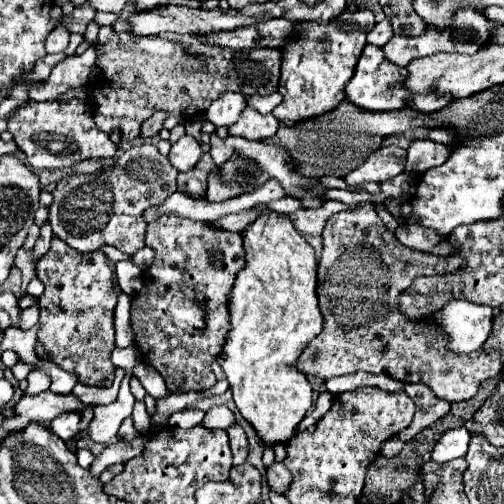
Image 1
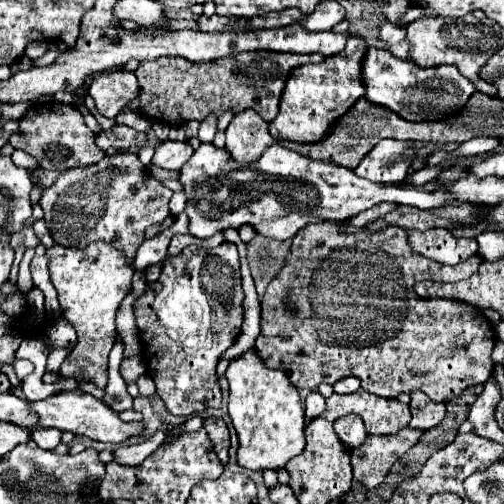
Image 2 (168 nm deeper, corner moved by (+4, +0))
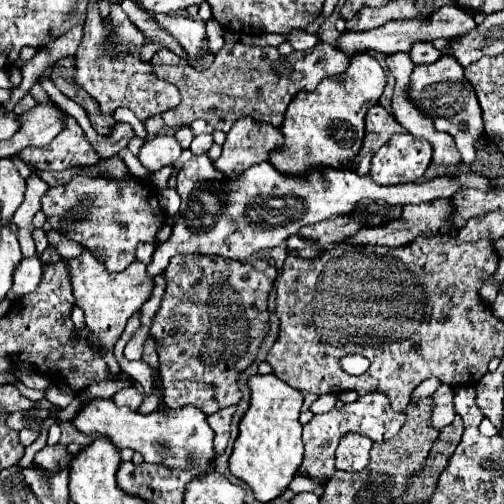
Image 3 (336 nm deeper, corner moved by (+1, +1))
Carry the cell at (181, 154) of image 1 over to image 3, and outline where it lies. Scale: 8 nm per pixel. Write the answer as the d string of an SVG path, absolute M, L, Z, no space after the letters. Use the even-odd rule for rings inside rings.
M155 136L149 142L145 142L137 158L149 172L155 172L155 170L161 170L163 166L173 164L181 154L183 154L183 148L173 136Z

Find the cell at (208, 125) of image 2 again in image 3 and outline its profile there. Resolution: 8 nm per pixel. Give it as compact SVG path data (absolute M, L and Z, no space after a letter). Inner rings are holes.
M199 134L199 136L195 136L193 142L191 142L191 150L193 150L195 154L207 152L207 150L211 148L211 144L213 144L213 136L211 136L211 134Z

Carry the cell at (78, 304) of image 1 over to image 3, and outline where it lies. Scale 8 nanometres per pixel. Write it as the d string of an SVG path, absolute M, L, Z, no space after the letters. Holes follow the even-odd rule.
M83 248L81 256L69 258L67 270L73 286L73 298L75 304L83 310L87 330L89 330L89 340L91 344L103 354L103 360L107 362L109 370L113 376L121 372L115 356L113 356L113 346L119 340L121 332L125 330L125 324L129 316L143 306L145 300L149 300L151 290L153 290L153 280L145 272L145 264L141 260L131 262L123 272L109 272L107 266L99 256L95 256L93 250Z

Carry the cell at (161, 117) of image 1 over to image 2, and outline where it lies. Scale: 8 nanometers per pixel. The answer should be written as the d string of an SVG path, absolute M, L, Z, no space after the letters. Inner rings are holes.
M114 125L108 131L100 131L96 135L96 145L106 151L110 147L114 149L128 149L128 151L138 151L146 143L146 133L140 133L128 125Z

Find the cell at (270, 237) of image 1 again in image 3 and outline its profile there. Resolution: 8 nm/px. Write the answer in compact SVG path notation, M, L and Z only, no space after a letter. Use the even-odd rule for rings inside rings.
M255 374L247 380L247 386L251 390L251 402L239 422L239 436L229 458L229 470L239 480L247 482L261 502L269 502L289 486L303 460L303 426L299 422L303 398L301 392L273 374Z

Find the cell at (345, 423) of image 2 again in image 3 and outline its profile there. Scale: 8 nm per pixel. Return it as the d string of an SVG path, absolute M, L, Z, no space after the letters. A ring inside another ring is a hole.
M347 434L337 446L335 452L335 466L337 470L347 470L347 472L359 472L367 466L370 458L370 450L373 440L361 434Z

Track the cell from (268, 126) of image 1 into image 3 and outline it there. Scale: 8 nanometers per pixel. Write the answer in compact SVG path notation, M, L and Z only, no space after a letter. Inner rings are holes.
M245 116L239 118L227 132L223 154L215 160L215 168L227 176L237 176L253 164L267 160L269 152L281 146L283 140L279 128Z

